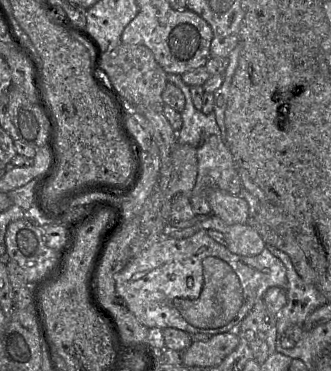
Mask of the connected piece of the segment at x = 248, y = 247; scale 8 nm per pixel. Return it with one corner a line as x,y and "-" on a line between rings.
212,215
203,222
203,229
214,229
222,232
226,238
226,247
236,255
255,256
266,248
261,236
248,223
228,225

